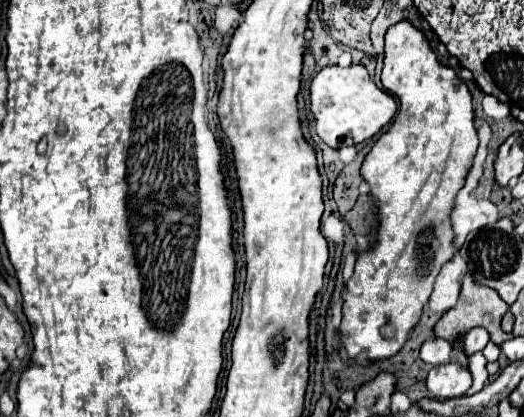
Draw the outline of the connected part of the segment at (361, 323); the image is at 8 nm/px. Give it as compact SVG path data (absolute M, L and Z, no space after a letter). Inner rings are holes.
M401 19L391 25L385 33L385 63L381 73L383 87L399 99L399 111L391 127L375 141L373 149L363 161L361 175L371 185L371 195L379 201L379 229L375 247L357 255L355 273L345 283L347 295L343 301L343 321L341 331L349 337L343 341L349 357L359 351L367 351L371 361L393 357L403 343L407 333L417 325L423 305L429 301L435 277L439 269L453 257L453 229L449 215L453 209L453 199L457 191L465 185L465 177L473 165L477 151L477 131L473 125L473 105L467 85L457 77L457 73L441 65L427 37L409 19ZM383 325L393 325L395 335L385 339L381 335Z

